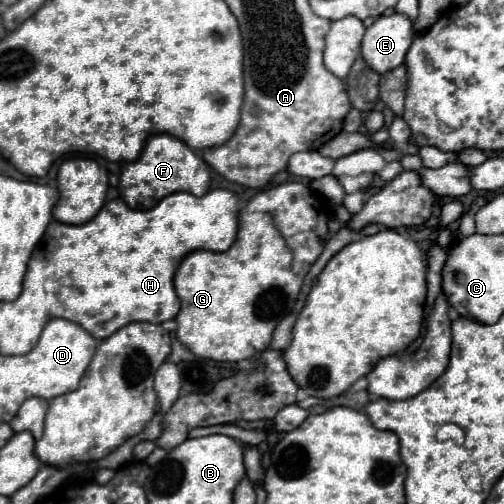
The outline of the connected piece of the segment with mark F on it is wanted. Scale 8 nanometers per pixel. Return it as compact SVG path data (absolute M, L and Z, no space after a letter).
M152 134L146 140L146 146L138 160L128 162L122 168L118 190L122 194L122 200L136 210L148 210L160 202L160 198L172 194L172 192L190 192L194 196L206 194L210 188L210 170L206 162L190 150L184 142L178 138L172 138L170 134Z

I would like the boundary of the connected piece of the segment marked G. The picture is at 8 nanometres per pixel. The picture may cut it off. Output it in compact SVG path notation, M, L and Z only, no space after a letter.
M289 180L274 185L272 188L268 188L268 190L258 192L258 194L246 204L246 208L240 210L238 238L236 238L236 242L234 242L226 252L192 252L192 254L188 254L188 256L180 262L180 266L178 266L178 270L176 270L174 276L175 291L180 302L182 302L180 312L178 312L178 316L174 318L176 324L178 324L178 328L176 328L176 338L178 338L196 358L214 360L214 362L240 362L240 360L252 358L252 356L258 354L258 352L268 350L268 348L270 348L272 334L274 334L278 322L280 322L286 314L290 314L290 312L294 310L294 304L296 304L296 300L298 300L300 288L302 288L302 284L304 284L304 278L306 278L310 266L312 266L312 264L316 262L316 258L320 256L320 252L322 252L322 248L324 248L324 242L326 242L328 238L330 238L330 234L328 234L328 216L326 216L326 212L322 210L318 198L316 198L316 196L312 194L312 190L308 188L308 184Z

